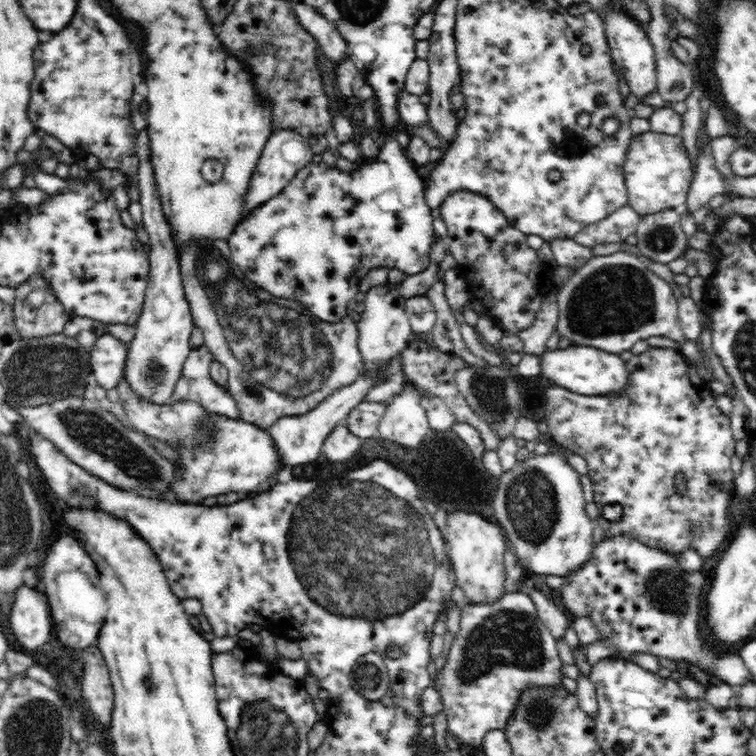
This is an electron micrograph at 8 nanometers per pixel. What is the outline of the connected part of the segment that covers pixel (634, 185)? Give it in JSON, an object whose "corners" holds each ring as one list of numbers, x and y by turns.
{"corners":[[648,131,639,135,634,134,632,144,628,145,623,164,624,180,628,193,628,203,637,212,649,215,666,209,674,209,687,201,689,186,694,170,686,147,679,135,669,135]]}

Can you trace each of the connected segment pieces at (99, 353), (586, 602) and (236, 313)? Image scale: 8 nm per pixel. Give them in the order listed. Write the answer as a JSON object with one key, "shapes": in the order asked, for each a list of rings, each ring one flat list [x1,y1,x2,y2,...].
{"shapes":[[[104,333,90,350,91,382,107,391,124,376,128,348,122,341]],[[617,534,606,536,595,544,590,558,575,573,568,574,566,580,558,589,562,606,575,618,587,616,598,629,598,639,607,638,616,658,630,661,630,654,645,652,694,664,715,682,740,686,752,679,739,655,718,650,712,643,702,641,700,614,710,580,704,569,687,572,680,566,678,556,650,548,625,534]],[[200,238,196,240,196,246,189,242,188,246,180,246,180,276,193,324,202,330,203,346,208,349,208,355,228,369,227,388,237,402,242,421,268,430,278,419,306,414,336,390,356,382,363,370,356,323,348,316,340,323,324,322,303,304,300,306,300,302,276,298,258,289,237,264,237,267,229,265,232,261,228,242]]]}

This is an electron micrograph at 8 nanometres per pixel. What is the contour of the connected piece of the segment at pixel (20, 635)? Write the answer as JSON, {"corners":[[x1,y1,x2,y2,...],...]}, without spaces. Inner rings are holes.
{"corners":[[20,586,14,595,14,604,8,618,16,640,28,650,46,644,54,630,53,616,47,596,40,588]]}

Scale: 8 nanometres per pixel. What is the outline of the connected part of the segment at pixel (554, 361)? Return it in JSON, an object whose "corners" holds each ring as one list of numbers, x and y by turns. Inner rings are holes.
{"corners":[[570,346,565,350,546,351,542,356,541,374,552,383,586,396,620,396,627,389,627,363,616,354,592,346]]}

